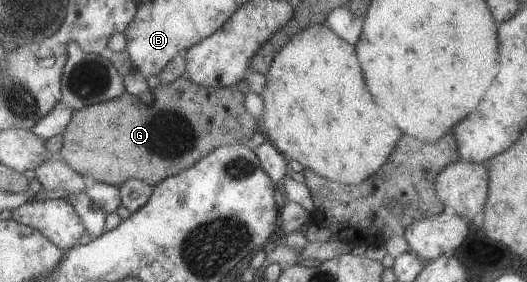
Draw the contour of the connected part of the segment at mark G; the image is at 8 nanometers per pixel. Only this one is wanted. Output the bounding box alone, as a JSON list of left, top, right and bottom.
[59,77,260,187]

